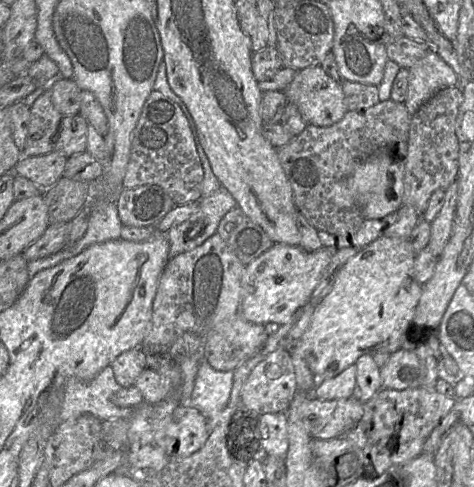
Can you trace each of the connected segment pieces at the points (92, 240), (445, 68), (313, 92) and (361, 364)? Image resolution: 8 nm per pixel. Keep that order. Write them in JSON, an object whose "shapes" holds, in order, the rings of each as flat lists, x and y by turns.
{"shapes":[[[108,201,95,206,91,210,88,229,81,239,55,254,28,262,30,279,40,271,80,254,93,244,120,238,121,228,117,202]],[[431,46,426,55,408,68,408,71,408,91,403,103,411,116,439,90,458,85,458,78,454,71,438,56]],[[311,66,297,71,292,82,283,91,288,102,294,103,308,125,328,127,340,121,347,113,341,81,335,81,321,66]],[[371,354,360,356,354,365,356,366,356,384,352,398,365,403,383,388,380,368]]]}

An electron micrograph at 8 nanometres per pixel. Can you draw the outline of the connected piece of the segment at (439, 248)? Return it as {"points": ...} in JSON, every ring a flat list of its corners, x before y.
{"points":[[454,181,446,190,444,203,437,216,430,223,430,240,426,247,429,247,432,254,440,256,448,242,453,225,458,196,458,185]]}

